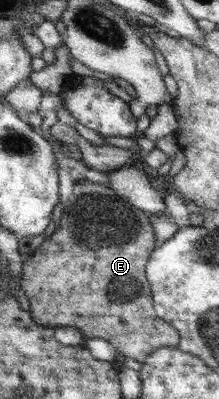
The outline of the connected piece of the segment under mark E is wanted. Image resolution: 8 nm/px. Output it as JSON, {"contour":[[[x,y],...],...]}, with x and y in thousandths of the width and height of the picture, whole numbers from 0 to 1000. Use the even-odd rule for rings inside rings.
{"contour":[[[434,456],[338,461],[251,549],[260,574],[96,659],[96,724],[137,759],[137,792],[233,820],[352,820],[388,847],[475,850],[566,895],[662,910],[708,875],[826,860],[826,840],[776,807],[744,805],[703,772],[703,727],[671,702],[671,662],[717,619],[708,569],[671,531],[580,509],[525,474]]]}

